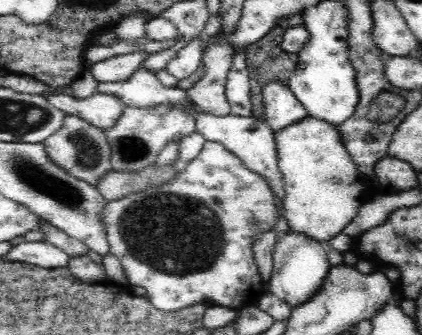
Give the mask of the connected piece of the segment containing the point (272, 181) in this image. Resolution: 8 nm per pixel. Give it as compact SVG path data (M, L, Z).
M190 104L190 108L193 109L193 115L195 115L196 131L199 134L203 135L205 137L206 141L220 142L221 144L223 144L223 146L225 146L225 148L227 148L227 150L229 150L229 152L232 152L233 154L235 154L235 156L239 157L243 161L243 163L245 163L245 166L249 170L256 172L257 174L259 174L259 176L262 176L266 180L266 182L268 182L270 184L270 189L272 190L272 193L274 194L274 199L276 200L276 205L278 208L279 220L277 220L277 225L275 225L275 231L279 235L288 233L290 229L289 229L289 224L287 223L287 220L285 218L285 213L284 213L284 208L283 208L283 198L285 196L284 182L283 182L283 177L282 177L281 171L279 170L279 167L278 167L278 156L277 156L277 151L276 151L276 142L274 139L274 130L269 126L269 124L266 123L266 121L263 118L256 119L253 116L235 116L233 114L229 114L227 116L213 116L212 114L205 114L204 112L199 112L199 114L196 114L196 110L194 110L194 108L192 108L192 104Z

